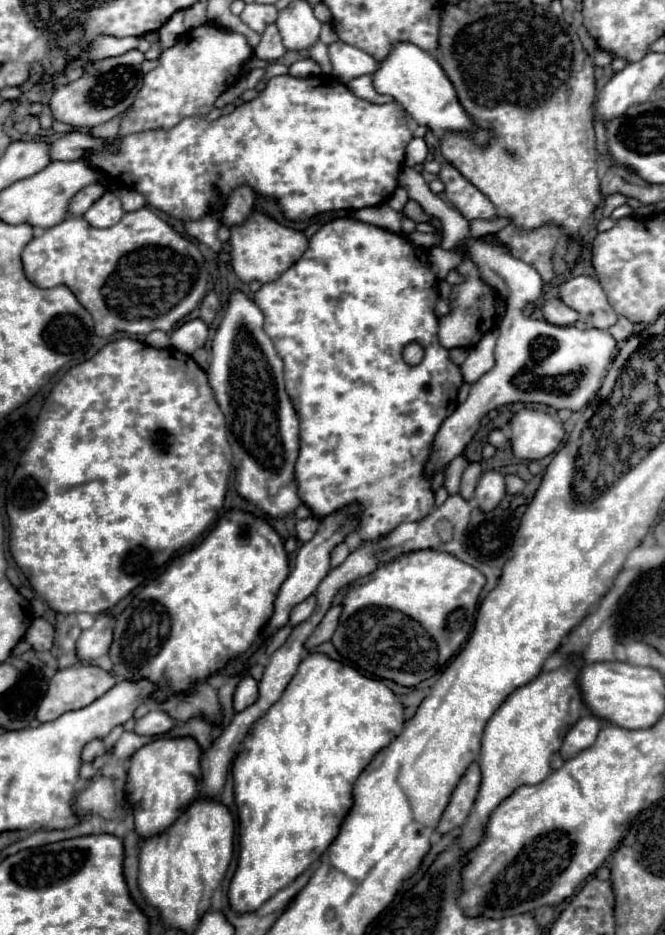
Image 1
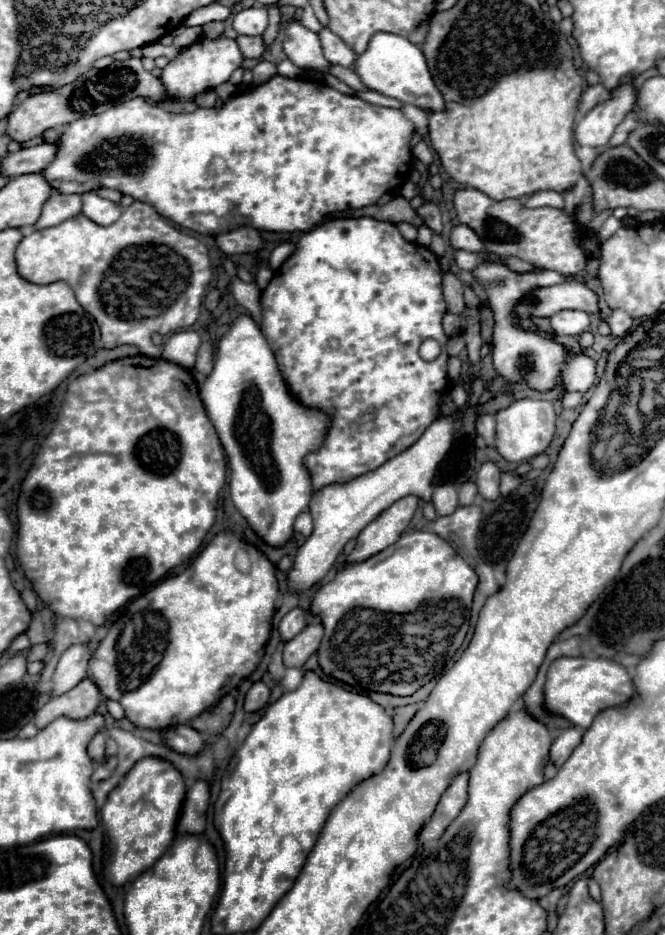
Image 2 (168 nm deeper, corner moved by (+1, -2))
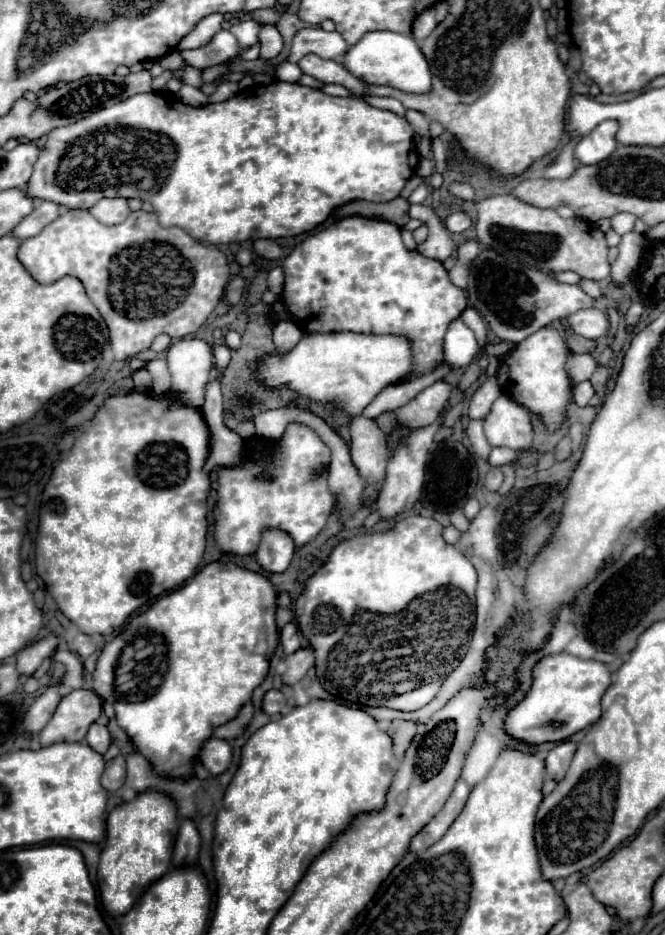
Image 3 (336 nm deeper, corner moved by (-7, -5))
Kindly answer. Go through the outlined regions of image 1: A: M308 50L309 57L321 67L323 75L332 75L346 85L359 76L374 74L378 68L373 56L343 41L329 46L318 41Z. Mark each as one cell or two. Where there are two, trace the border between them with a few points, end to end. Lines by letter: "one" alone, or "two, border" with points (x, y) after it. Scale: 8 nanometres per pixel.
A: two, border (328, 46), (327, 57), (331, 65), (330, 74)

